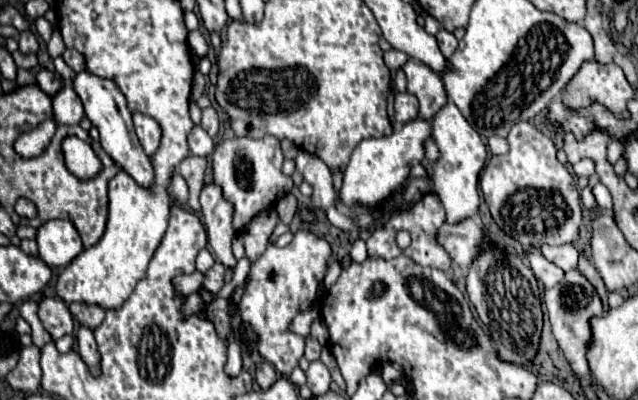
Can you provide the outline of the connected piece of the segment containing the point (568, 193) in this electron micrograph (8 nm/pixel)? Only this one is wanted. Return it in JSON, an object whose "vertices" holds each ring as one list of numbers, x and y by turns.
{"vertices":[[528,121,516,123,506,139,510,143,510,151,506,155,494,155,480,175,482,195,490,207,492,219,506,235,516,239,524,249,542,247,544,243,574,243,578,239,578,229,582,223,582,203,572,173,556,159,556,145]]}

